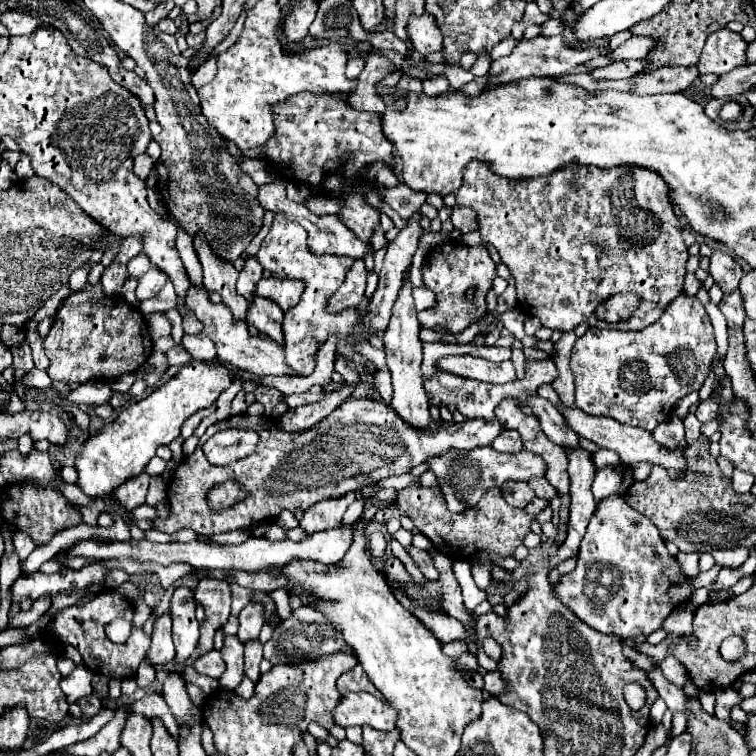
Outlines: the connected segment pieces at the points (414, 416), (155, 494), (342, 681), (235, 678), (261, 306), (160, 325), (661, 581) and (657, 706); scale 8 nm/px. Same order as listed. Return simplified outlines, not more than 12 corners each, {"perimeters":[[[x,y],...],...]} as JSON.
{"perimeters":[[[406,280],[384,332],[390,408],[430,426],[422,390],[420,322]],[[163,475],[151,477],[145,503],[155,506],[167,498]],[[360,664],[338,678],[338,692],[370,692],[378,696]],[[224,638],[220,688],[234,692],[244,676],[244,646]],[[254,296],[246,322],[262,334],[284,344],[284,314]],[[164,312],[150,316],[152,338],[170,336],[170,320]],[[598,502],[554,596],[618,638],[696,592],[658,528]],[[659,697],[651,707],[650,719],[661,722],[667,706]]]}

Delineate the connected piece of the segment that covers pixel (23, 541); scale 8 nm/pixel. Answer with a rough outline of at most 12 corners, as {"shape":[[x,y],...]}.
{"shape":[[24,530],[13,533],[13,545],[19,560],[24,561],[35,549]]}

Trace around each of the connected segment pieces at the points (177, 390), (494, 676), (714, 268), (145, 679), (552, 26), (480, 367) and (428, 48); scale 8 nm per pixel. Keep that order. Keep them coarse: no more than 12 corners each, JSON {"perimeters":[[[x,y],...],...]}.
{"perimeters":[[[192,360],[124,408],[76,456],[76,484],[110,496],[232,384]],[[500,672],[484,674],[484,690],[498,696],[504,688]],[[724,252],[710,256],[714,282],[722,292],[736,290],[744,274],[740,264]],[[142,662],[136,674],[140,688],[154,680],[154,668]],[[546,20],[540,36],[558,36],[564,32],[560,20]],[[446,356],[436,366],[462,378],[506,384],[516,378],[510,360]],[[428,12],[406,24],[412,46],[424,56],[442,50],[442,32]]]}

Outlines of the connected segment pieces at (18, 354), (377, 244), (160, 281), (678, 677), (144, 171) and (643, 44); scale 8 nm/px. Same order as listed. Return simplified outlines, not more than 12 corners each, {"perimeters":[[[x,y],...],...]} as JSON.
{"perimeters":[[[28,344],[11,348],[13,365],[25,373],[34,367]],[[376,226],[370,236],[374,252],[388,246],[382,226]],[[150,268],[136,288],[136,298],[154,298],[166,284],[166,274]],[[668,656],[660,668],[664,676],[684,686],[688,680],[684,666]],[[148,154],[134,158],[134,174],[140,180],[150,174],[154,162]],[[633,36],[606,56],[618,62],[643,59],[654,39]]]}

